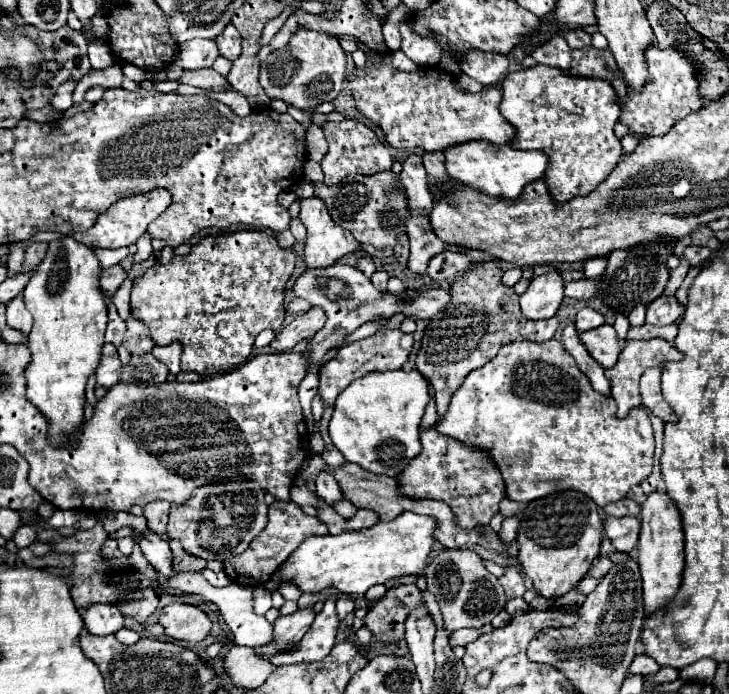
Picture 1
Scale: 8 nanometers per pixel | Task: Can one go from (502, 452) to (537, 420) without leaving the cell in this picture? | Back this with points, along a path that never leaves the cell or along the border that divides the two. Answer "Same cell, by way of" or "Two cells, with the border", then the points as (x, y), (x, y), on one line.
Same cell, by way of (518, 434)

